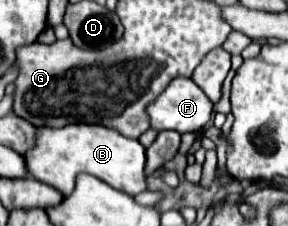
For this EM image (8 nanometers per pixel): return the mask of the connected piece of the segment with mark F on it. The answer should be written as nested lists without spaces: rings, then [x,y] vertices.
[[[174,78],[168,88],[148,106],[152,128],[198,132],[212,118],[210,98],[196,86],[192,78]]]

